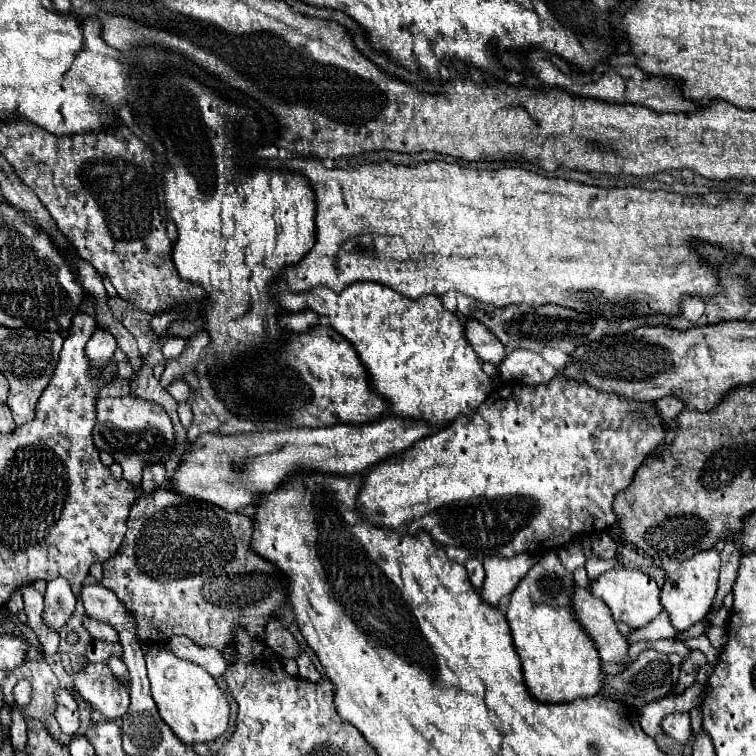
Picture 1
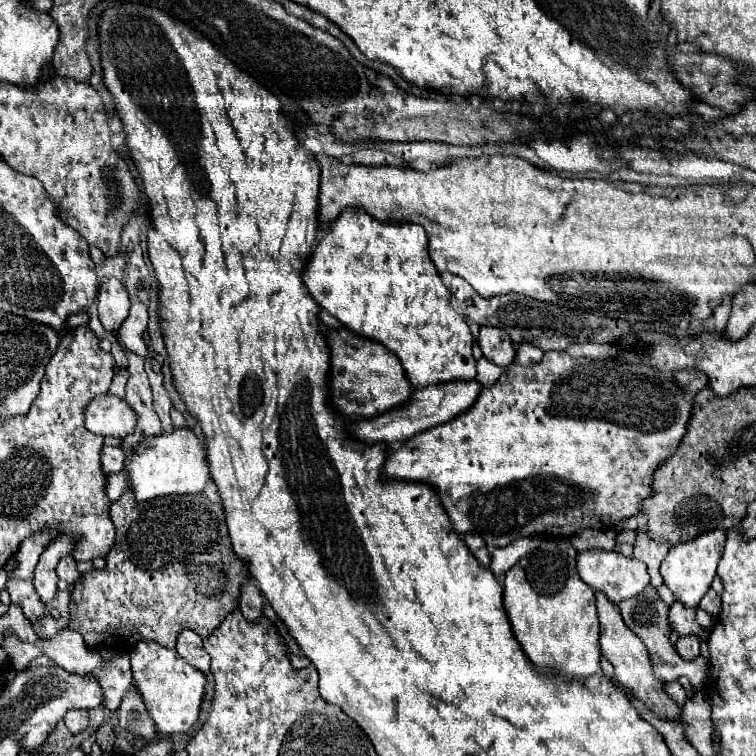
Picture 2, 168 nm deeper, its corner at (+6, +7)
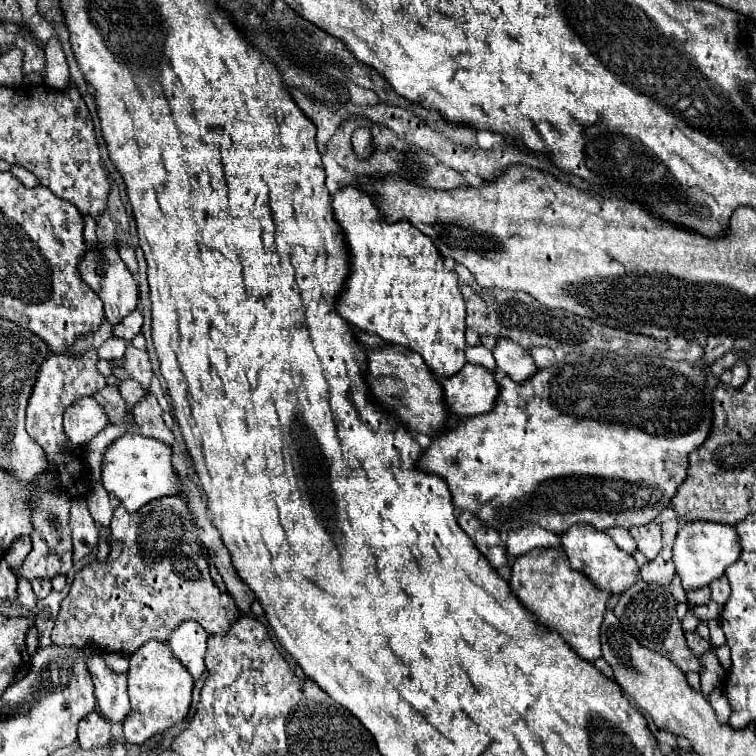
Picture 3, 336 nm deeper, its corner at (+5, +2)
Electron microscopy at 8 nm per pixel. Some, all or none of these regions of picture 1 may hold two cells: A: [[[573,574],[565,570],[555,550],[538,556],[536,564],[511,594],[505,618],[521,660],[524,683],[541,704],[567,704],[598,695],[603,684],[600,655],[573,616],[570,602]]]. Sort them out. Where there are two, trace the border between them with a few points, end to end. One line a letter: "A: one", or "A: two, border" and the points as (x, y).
A: one

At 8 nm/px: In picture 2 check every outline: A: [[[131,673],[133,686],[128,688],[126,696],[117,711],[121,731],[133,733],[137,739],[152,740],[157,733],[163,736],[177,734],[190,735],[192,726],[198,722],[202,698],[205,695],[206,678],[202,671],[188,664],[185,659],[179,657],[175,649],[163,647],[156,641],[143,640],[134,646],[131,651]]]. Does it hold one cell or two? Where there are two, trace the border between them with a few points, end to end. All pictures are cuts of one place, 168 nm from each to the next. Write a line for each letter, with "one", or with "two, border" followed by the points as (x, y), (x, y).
A: two, border (133, 685), (141, 697), (145, 711), (151, 718), (157, 732)

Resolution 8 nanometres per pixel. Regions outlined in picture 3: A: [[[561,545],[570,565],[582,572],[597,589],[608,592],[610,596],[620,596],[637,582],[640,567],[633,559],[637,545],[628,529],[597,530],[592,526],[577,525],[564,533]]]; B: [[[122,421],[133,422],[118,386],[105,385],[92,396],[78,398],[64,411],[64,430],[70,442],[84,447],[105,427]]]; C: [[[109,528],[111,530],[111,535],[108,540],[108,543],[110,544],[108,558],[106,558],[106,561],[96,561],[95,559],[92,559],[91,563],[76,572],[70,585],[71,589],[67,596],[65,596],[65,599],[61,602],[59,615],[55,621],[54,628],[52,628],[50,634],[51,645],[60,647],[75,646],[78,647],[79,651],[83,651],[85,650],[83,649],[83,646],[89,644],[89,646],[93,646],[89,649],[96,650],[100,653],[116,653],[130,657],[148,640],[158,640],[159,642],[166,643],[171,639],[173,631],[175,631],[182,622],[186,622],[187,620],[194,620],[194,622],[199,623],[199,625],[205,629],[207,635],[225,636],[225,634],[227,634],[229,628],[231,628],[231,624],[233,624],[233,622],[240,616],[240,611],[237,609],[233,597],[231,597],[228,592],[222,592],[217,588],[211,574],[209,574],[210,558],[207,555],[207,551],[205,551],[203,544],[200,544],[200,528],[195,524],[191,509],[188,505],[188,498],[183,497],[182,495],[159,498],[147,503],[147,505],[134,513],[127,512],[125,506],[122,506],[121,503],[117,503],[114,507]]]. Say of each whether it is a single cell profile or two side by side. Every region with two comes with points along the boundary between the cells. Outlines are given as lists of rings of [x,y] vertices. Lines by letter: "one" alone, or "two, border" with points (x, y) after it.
A: two, border (604, 531), (616, 545), (632, 555)
B: two, border (91, 397), (102, 407), (112, 423)
C: one

